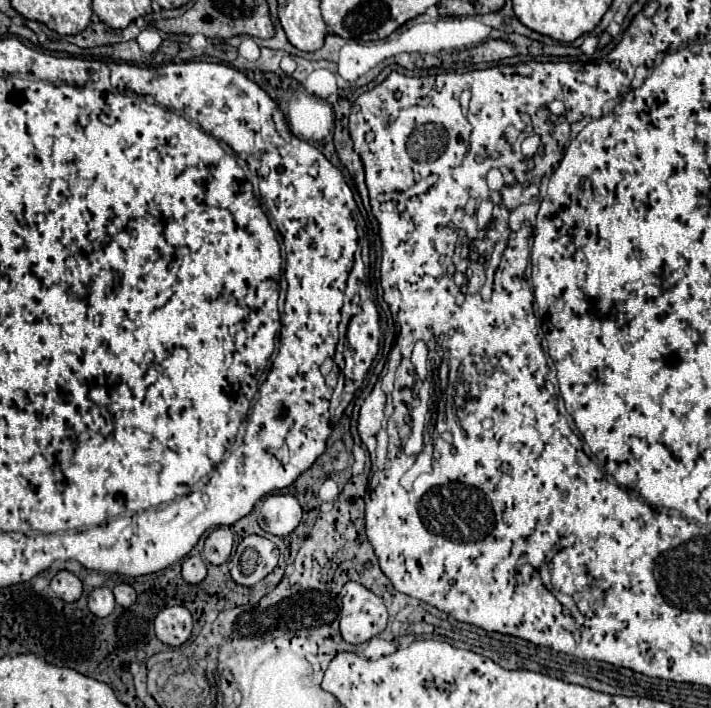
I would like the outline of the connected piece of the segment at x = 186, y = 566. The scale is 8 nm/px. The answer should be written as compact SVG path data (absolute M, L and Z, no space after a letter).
M191 555L183 561L183 579L187 583L201 583L207 575L207 565L199 555Z

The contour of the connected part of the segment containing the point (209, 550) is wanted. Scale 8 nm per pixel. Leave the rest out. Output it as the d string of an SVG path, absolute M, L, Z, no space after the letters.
M217 527L211 531L211 535L205 541L203 557L211 565L223 565L233 549L233 533L229 527Z

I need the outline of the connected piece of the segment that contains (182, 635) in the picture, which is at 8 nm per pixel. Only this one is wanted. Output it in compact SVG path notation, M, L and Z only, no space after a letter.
M165 607L155 617L155 633L157 639L165 645L179 647L191 637L191 613L185 607Z

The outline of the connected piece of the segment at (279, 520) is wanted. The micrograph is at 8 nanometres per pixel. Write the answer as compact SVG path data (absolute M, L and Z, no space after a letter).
M269 495L259 511L259 525L263 531L273 535L289 535L301 521L301 505L299 501L285 495Z

